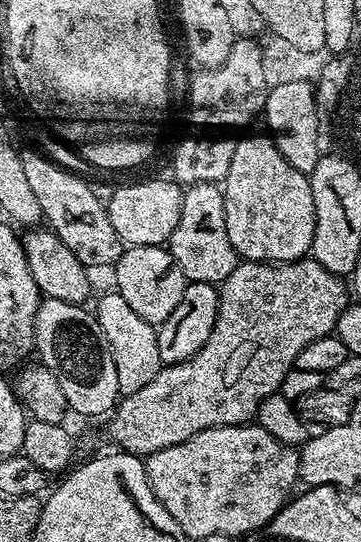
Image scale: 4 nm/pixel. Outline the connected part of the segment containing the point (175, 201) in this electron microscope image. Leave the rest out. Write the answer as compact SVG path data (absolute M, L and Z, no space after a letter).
M175 180L136 181L133 185L113 188L112 197L106 201L110 223L118 231L125 246L164 245L178 227L178 215L182 215L184 194Z

